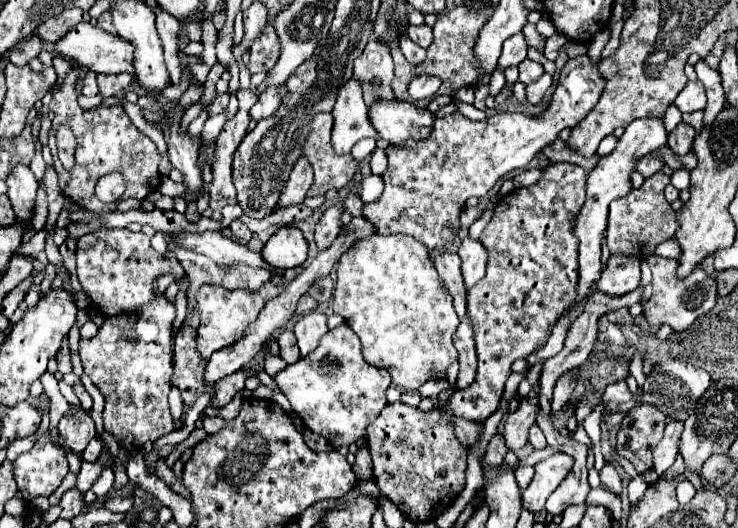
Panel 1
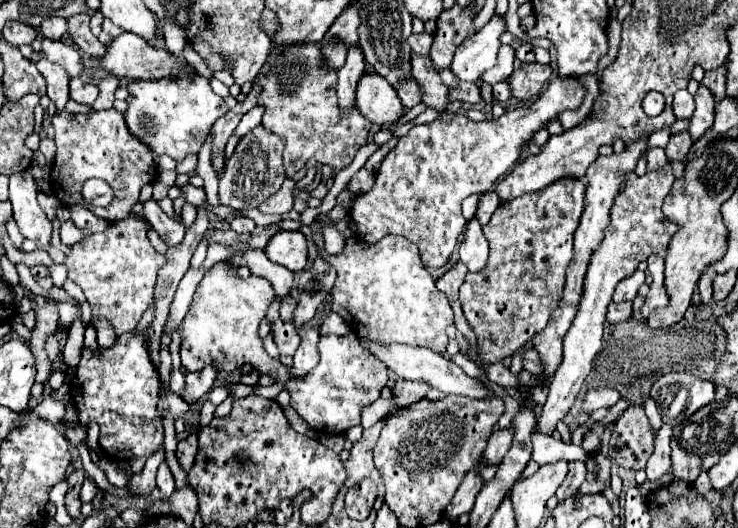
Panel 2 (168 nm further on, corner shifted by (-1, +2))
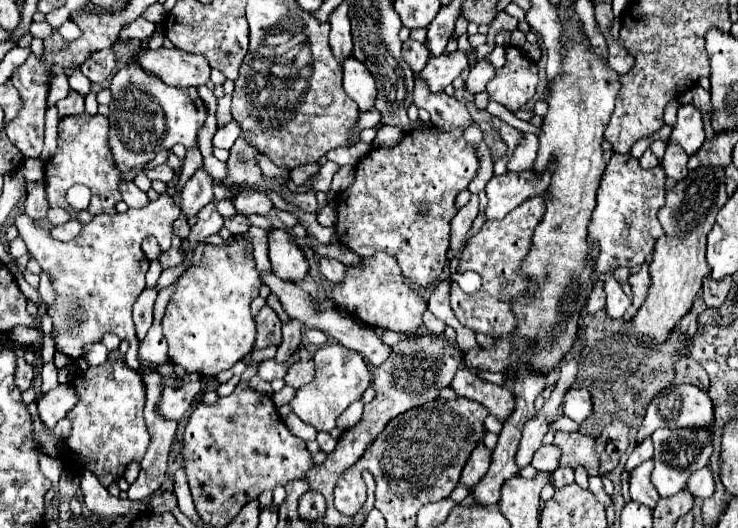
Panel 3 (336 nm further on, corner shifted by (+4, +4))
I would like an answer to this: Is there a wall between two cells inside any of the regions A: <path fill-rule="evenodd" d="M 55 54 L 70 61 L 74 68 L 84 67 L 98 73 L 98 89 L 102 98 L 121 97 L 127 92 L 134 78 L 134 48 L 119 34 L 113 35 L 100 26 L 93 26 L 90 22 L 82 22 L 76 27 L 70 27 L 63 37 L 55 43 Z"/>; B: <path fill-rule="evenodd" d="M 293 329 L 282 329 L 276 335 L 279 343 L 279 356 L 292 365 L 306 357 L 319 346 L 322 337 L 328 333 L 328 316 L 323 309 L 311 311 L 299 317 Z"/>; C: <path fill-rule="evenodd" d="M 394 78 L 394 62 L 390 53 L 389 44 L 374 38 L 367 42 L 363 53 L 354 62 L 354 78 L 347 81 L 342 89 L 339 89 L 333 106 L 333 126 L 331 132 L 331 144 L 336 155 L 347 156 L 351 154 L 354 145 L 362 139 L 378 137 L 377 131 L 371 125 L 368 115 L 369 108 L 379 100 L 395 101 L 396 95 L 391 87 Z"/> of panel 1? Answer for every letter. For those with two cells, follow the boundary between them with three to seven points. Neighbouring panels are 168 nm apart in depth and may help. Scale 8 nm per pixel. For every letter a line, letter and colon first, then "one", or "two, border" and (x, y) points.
A: two, border (98, 74), (114, 74), (118, 72), (133, 74)
B: two, border (292, 330), (296, 344), (301, 357)
C: two, border (353, 78), (359, 83), (363, 102), (368, 108)

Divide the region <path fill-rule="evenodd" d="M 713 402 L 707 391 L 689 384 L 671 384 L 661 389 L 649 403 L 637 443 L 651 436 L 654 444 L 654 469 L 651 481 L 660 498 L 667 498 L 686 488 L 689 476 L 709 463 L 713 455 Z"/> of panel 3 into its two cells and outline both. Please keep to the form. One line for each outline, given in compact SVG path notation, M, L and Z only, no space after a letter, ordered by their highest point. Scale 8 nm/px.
M671 384L661 389L649 403L641 428L637 431L637 443L651 436L657 428L708 428L714 420L713 402L707 391L689 384Z
M657 428L651 438L654 444L654 469L651 481L660 498L667 498L686 488L689 476L709 463L713 455L713 428Z

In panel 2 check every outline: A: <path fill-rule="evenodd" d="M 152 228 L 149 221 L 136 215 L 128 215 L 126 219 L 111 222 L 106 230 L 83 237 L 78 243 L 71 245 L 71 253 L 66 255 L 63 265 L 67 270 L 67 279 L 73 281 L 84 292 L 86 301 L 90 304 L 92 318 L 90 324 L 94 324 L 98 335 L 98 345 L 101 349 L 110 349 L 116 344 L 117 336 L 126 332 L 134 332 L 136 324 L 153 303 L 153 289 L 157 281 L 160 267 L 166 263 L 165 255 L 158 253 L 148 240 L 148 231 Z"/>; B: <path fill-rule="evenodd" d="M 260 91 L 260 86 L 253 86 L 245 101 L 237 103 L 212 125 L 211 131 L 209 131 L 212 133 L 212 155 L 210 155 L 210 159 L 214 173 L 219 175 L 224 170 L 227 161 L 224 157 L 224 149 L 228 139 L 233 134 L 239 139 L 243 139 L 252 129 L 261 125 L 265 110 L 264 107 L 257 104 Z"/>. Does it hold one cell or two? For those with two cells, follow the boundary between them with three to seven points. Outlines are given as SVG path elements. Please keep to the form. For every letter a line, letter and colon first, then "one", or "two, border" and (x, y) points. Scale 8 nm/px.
A: two, border (93, 323), (96, 320), (103, 320), (116, 336)
B: two, border (257, 104), (252, 106), (241, 117), (233, 133)

